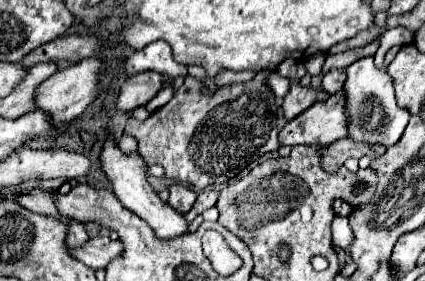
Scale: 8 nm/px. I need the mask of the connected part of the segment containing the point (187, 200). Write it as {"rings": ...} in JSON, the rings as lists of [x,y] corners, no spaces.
{"rings":[[[171,185],[169,187],[169,199],[167,199],[167,203],[175,209],[175,211],[179,211],[179,213],[187,213],[191,207],[193,207],[193,203],[195,203],[195,191],[191,191],[189,187],[185,187],[185,185]]]}

